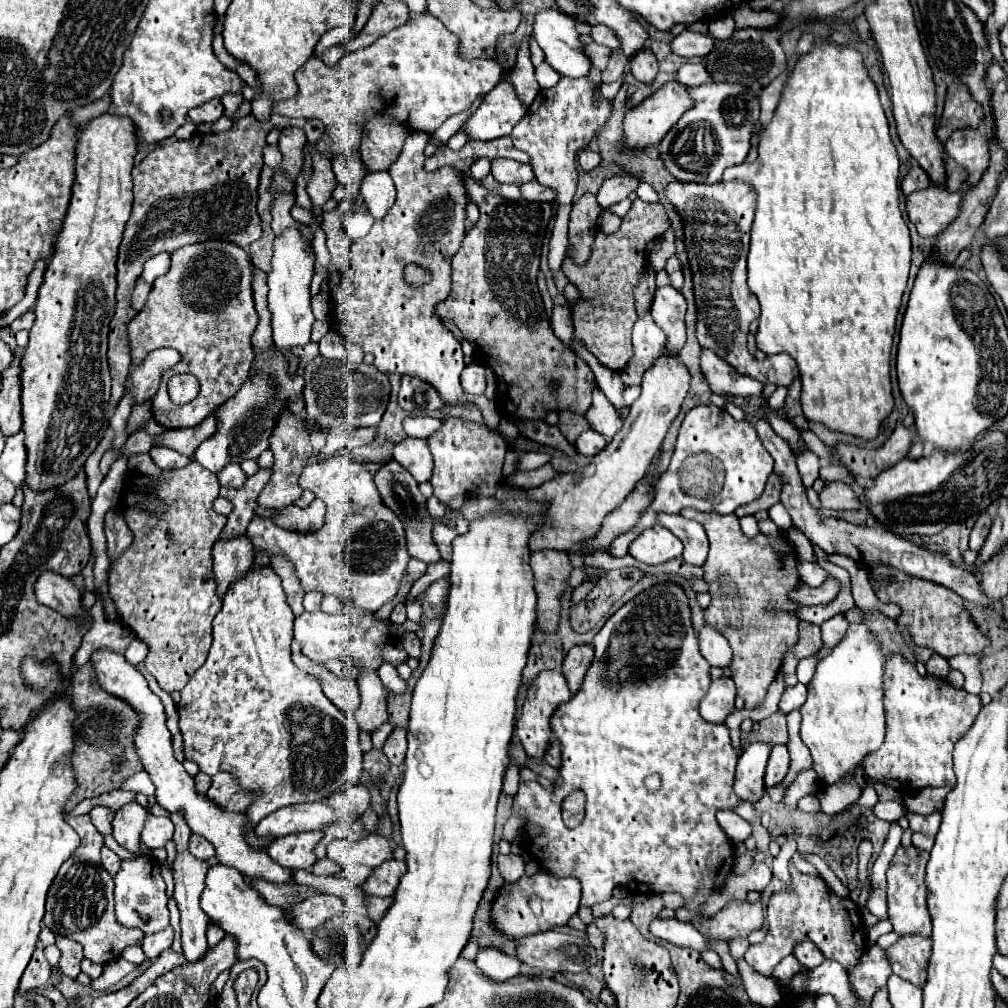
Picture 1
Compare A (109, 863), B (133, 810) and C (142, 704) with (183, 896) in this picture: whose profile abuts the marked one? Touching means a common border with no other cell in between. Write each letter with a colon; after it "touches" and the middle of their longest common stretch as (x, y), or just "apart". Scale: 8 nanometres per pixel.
A: apart
B: apart
C: touches (184, 819)

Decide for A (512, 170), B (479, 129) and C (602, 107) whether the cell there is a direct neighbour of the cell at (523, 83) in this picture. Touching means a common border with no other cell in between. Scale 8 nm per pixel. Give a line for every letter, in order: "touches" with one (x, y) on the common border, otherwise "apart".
A: apart
B: touches (516, 93)
C: touches (533, 99)

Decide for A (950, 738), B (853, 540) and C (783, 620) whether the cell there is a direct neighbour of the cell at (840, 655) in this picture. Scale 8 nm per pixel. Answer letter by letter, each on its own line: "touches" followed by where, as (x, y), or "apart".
A: touches (884, 713)
B: apart
C: apart

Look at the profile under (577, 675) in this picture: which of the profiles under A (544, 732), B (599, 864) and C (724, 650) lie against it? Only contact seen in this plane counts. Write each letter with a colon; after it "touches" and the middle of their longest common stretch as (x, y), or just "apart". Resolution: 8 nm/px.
A: touches (566, 682)
B: touches (588, 668)
C: apart

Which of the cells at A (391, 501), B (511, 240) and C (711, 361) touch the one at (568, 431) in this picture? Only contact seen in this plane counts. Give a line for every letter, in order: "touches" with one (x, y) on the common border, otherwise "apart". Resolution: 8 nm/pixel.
A: apart
B: touches (572, 411)
C: apart

